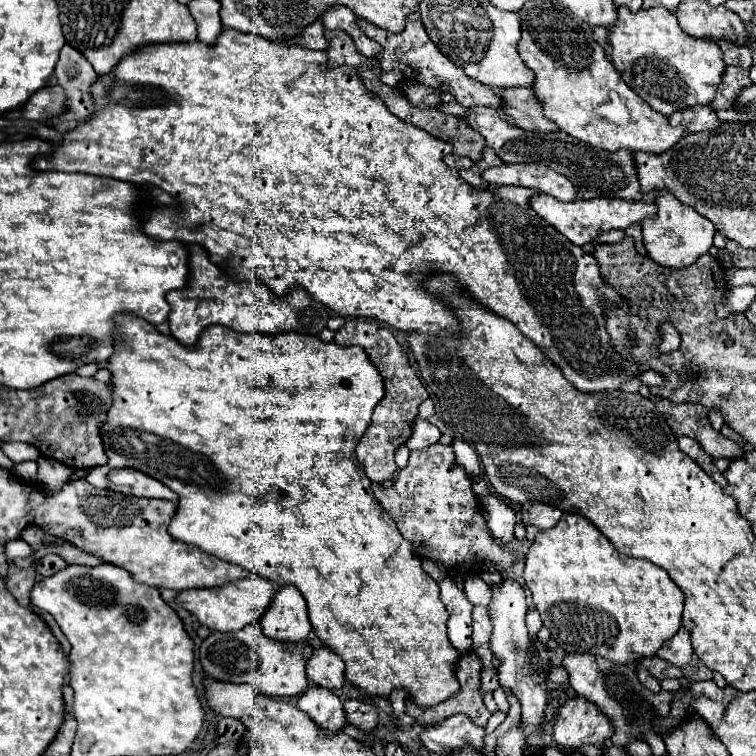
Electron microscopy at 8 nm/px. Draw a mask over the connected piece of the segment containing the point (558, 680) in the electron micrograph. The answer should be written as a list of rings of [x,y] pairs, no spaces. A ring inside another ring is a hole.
[[[552,667],[551,671],[548,674],[548,679],[559,686],[562,686],[565,683],[566,686],[569,685],[569,677],[563,667]]]

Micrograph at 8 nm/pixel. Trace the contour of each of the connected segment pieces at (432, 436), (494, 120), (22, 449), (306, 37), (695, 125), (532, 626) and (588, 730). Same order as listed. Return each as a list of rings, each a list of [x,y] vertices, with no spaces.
[[[417,418],[415,424],[413,424],[413,434],[407,440],[407,446],[411,450],[423,450],[423,448],[433,446],[435,442],[439,442],[439,436],[441,436],[441,432],[439,432],[439,428],[435,424]]]
[[[473,108],[467,112],[467,124],[477,130],[487,146],[491,146],[497,156],[505,164],[525,164],[525,162],[535,162],[535,164],[545,164],[563,176],[567,176],[575,188],[577,188],[577,198],[591,200],[591,198],[623,198],[623,200],[649,200],[651,194],[643,194],[639,190],[639,178],[637,178],[637,168],[635,168],[635,158],[627,150],[619,150],[615,154],[607,154],[607,150],[599,150],[593,146],[587,146],[585,142],[579,142],[571,138],[569,134],[553,132],[553,134],[537,134],[529,130],[521,130],[515,126],[509,126],[501,114],[493,108]]]
[[[3,442],[1,450],[15,464],[39,458],[39,450],[35,450],[35,446],[27,444],[27,442]]]
[[[317,20],[311,26],[307,26],[299,36],[295,36],[295,44],[299,44],[301,48],[311,48],[311,50],[327,50],[323,24]]]
[[[695,106],[687,108],[681,112],[675,112],[669,116],[671,126],[685,126],[689,132],[705,132],[705,130],[715,130],[723,122],[717,118],[715,110],[711,106]]]
[[[529,608],[527,610],[527,628],[529,628],[529,634],[531,636],[535,636],[537,632],[539,632],[539,628],[541,628],[541,618],[539,618],[539,612],[535,610],[535,608]]]
[[[569,698],[553,720],[553,740],[567,752],[585,744],[601,744],[615,734],[611,720],[589,700]]]

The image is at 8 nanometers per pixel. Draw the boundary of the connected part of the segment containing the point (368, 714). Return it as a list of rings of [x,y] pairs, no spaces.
[[[347,700],[343,704],[345,714],[347,714],[347,722],[353,724],[355,728],[363,730],[363,732],[371,732],[377,726],[377,710],[371,704],[359,702],[359,700]]]

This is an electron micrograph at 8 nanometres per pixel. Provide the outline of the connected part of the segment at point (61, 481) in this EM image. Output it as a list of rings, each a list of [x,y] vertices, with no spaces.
[[[39,458],[39,476],[37,476],[37,484],[47,490],[47,492],[57,492],[65,486],[67,478],[73,474],[73,468],[63,466],[61,462],[49,460],[49,458]]]

